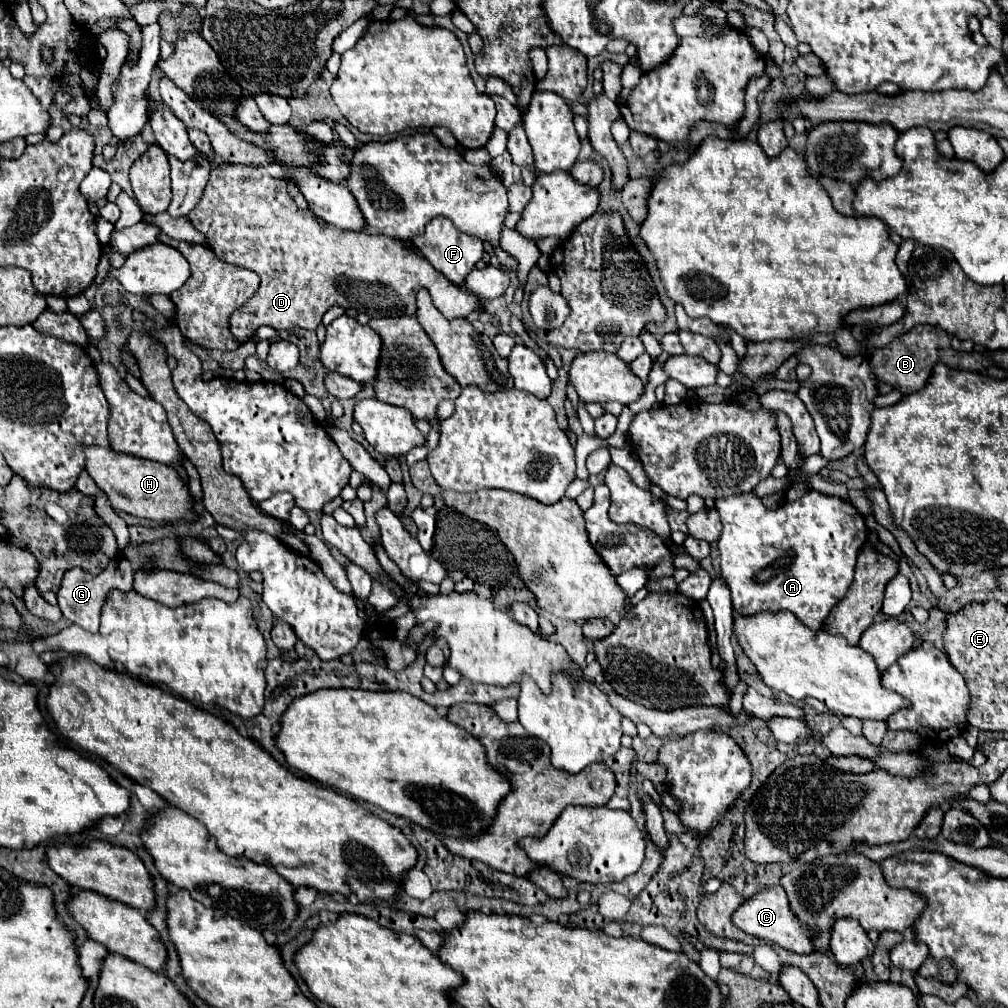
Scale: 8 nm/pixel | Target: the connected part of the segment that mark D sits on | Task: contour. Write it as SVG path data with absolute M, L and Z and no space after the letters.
M215 164L203 198L189 214L189 222L207 238L209 248L211 244L217 248L211 248L215 256L219 256L227 264L249 268L261 278L255 296L251 296L245 306L237 308L229 316L229 330L239 342L247 342L259 326L271 326L275 330L315 330L321 324L323 314L333 306L363 312L369 318L415 316L415 294L419 288L429 290L433 304L449 320L457 316L469 316L479 306L479 298L475 294L451 284L421 254L409 250L397 238L373 236L365 230L341 230L317 218L309 208L297 208L287 194L287 182L283 178L273 178L265 166Z

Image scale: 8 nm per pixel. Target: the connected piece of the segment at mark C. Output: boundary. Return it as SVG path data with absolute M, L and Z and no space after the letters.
M781 886L777 888L765 888L765 892L757 892L757 896L747 898L731 916L733 926L737 926L739 930L761 938L765 942L771 944L779 944L785 950L797 952L797 954L809 954L813 952L813 946L809 942L809 932L805 928L801 928L801 924L797 922L797 918L791 914L789 910L789 902L785 896L785 890Z

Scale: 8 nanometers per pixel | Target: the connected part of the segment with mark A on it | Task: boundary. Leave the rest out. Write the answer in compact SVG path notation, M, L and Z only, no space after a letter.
M809 490L799 502L785 504L777 510L767 510L753 492L719 498L715 508L723 522L723 532L719 538L721 576L727 580L735 610L745 616L757 612L789 610L805 626L819 630L831 608L845 596L853 580L855 558L869 534L857 508L841 502L841 498L827 496L817 490Z

